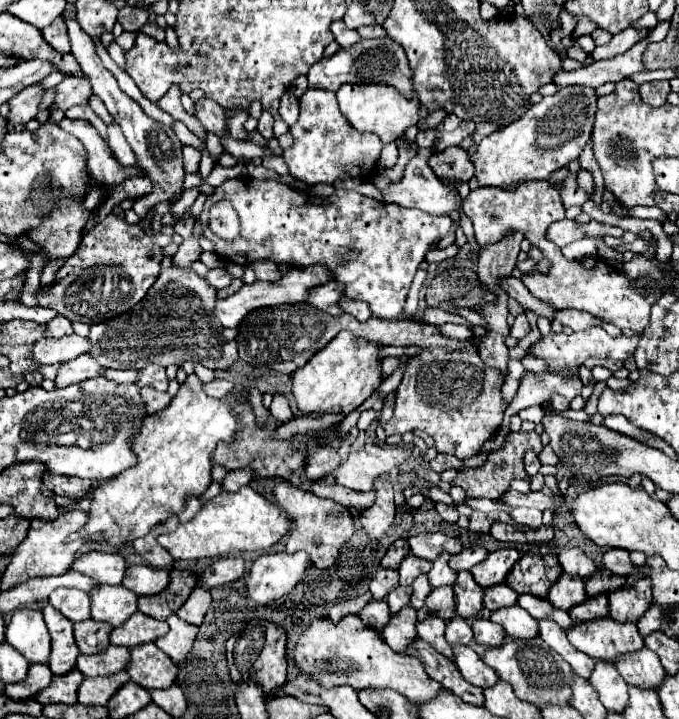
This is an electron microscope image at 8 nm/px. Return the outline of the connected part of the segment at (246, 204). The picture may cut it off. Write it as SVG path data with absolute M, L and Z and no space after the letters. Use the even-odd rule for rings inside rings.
M249 177L247 179L229 179L221 187L217 187L215 193L209 195L199 219L203 223L205 237L217 245L217 255L237 265L249 265L259 259L269 259L273 263L287 263L291 267L307 267L319 261L327 261L327 265L331 265L331 269L337 273L337 281L343 281L345 295L349 299L367 301L373 315L379 319L397 319L399 317L419 263L425 259L429 247L447 235L453 223L447 215L435 217L419 209L403 209L399 205L383 207L379 205L377 199L363 197L357 191L339 189L331 197L317 197L313 193L305 195L303 191L291 189L279 181L271 181L271 179L257 181ZM219 199L229 199L241 221L239 235L231 241L225 241L217 237L215 233L209 233L209 207L211 203ZM349 251L359 251L359 259L351 263L341 263L341 257L347 255Z

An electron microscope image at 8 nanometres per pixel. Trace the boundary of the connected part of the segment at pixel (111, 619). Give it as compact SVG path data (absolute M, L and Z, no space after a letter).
M99 585L91 593L91 619L109 623L111 627L123 625L137 611L137 597L123 589L123 585Z

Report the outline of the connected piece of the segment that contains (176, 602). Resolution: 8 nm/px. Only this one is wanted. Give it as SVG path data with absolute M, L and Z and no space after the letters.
M171 571L167 589L153 597L139 597L139 611L153 619L167 619L177 613L197 585L197 575L191 571Z

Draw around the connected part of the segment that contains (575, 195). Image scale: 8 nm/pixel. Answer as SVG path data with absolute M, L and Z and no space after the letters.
M568 176L561 187L560 196L565 208L571 206L582 206L588 200L588 193L580 189L576 180L570 180Z

